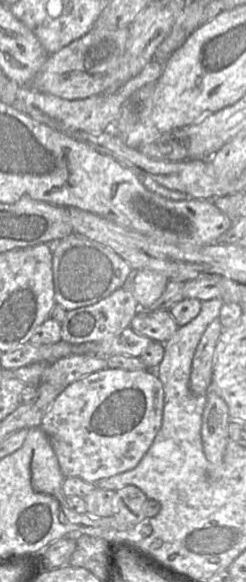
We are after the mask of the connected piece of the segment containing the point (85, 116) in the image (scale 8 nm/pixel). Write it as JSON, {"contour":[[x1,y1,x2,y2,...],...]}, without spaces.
{"contour":[[153,59,136,76,129,79,116,91,93,95,84,99,67,100,49,93,37,91,30,86,19,87,17,89,17,98,37,107,53,119,60,121,68,131,102,133,111,130,126,100,141,87,149,83,155,83,161,76,162,70,163,63]]}

